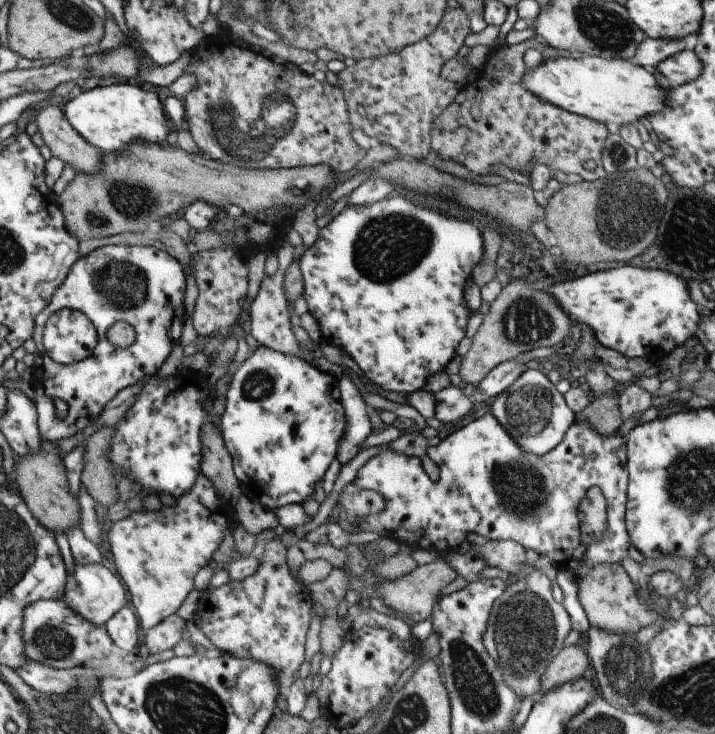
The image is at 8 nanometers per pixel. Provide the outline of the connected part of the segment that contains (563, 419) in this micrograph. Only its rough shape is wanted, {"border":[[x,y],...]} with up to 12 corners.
{"border":[[540,370],[490,404],[523,452],[544,456],[576,414]]}

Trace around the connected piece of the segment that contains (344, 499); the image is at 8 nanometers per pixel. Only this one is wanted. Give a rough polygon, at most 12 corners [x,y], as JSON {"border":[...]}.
{"border":[[343,488],[337,523],[351,534],[359,532],[364,516],[386,508],[378,492]]}

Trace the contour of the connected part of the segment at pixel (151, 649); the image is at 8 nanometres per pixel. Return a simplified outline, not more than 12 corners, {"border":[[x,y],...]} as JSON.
{"border":[[178,614],[145,632],[143,653],[158,654],[182,642],[186,621]]}

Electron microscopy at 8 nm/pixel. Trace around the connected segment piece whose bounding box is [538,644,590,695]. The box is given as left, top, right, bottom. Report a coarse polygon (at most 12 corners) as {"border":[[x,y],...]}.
{"border":[[576,644],[561,649],[540,678],[546,694],[582,678],[589,657]]}

